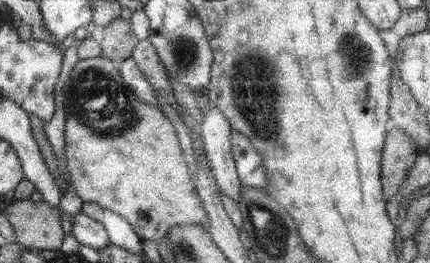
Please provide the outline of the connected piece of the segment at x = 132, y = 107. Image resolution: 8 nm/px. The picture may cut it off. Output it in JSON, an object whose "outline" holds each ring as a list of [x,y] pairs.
{"outline":[[[102,56],[78,60],[65,83],[63,101],[67,111],[64,155],[71,183],[84,203],[94,201],[102,208],[124,216],[144,242],[161,242],[167,237],[167,232],[180,225],[191,223],[209,228],[208,213],[195,191],[194,179],[190,177],[190,166],[184,160],[182,146],[170,118],[160,107],[146,103],[136,96],[123,79],[118,63]]]}

